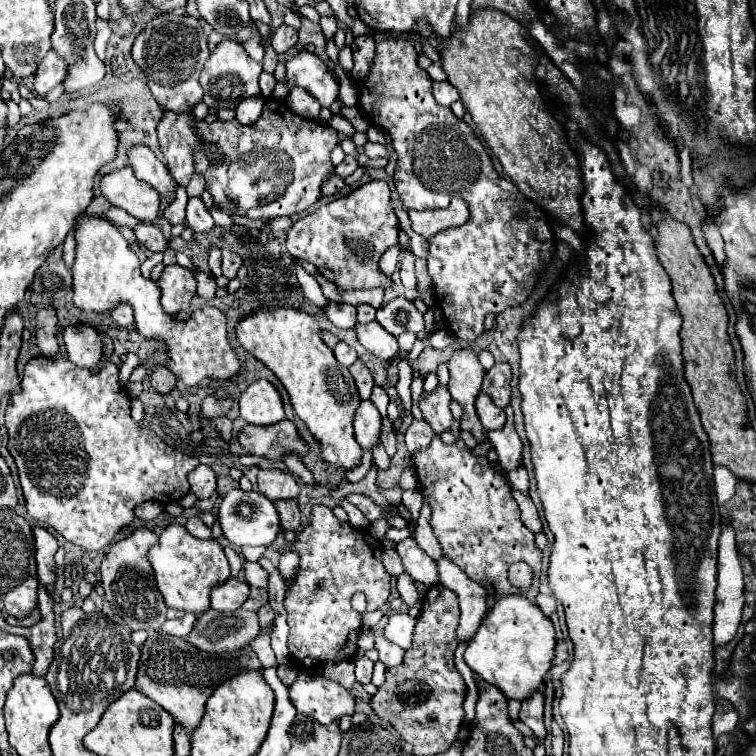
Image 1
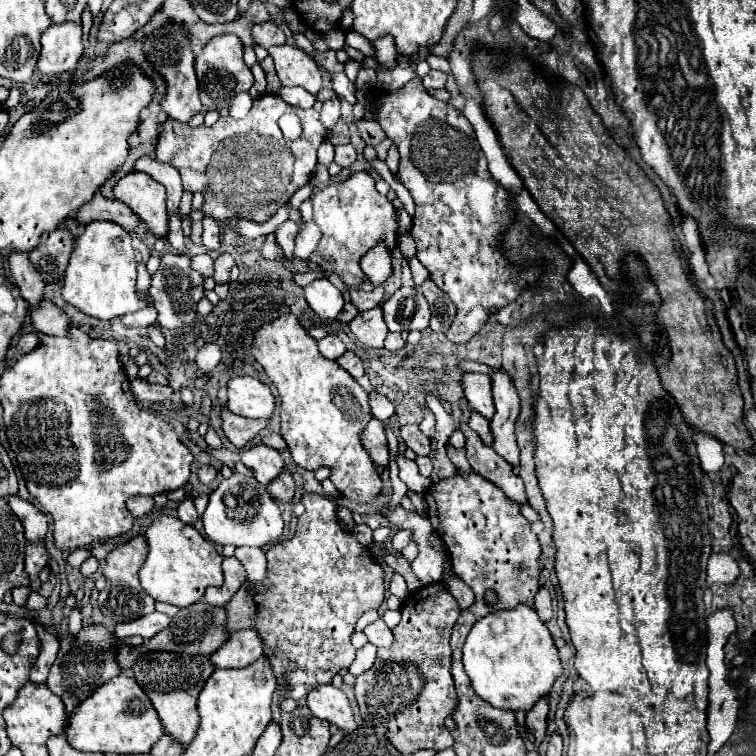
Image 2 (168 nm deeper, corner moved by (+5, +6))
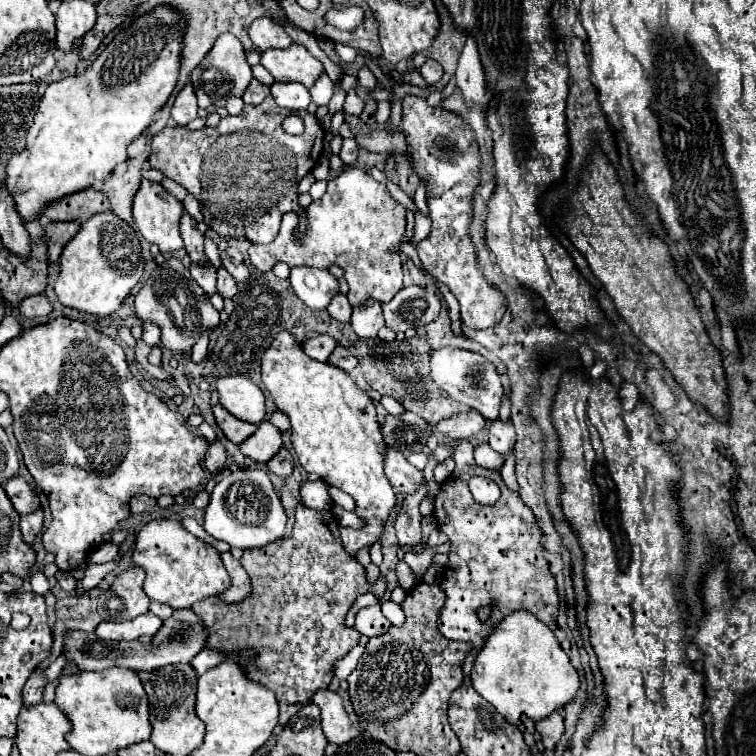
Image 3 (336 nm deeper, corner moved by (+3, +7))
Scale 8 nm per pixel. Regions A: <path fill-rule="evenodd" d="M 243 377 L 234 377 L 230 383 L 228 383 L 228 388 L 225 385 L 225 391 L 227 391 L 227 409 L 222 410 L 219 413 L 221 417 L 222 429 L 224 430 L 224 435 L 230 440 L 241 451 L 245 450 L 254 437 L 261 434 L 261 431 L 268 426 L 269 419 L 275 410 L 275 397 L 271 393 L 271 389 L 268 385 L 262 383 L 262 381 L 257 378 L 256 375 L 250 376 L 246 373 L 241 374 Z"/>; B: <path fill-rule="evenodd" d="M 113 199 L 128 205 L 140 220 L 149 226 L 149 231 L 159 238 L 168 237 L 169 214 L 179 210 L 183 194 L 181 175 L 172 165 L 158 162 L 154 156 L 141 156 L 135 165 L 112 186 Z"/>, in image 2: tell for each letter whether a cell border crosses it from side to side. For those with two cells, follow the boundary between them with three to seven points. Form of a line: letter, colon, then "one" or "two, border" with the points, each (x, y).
A: two, border (227, 409), (241, 416), (268, 420)
B: two, border (132, 169), (146, 172), (163, 186), (166, 192), (165, 203), (168, 214)

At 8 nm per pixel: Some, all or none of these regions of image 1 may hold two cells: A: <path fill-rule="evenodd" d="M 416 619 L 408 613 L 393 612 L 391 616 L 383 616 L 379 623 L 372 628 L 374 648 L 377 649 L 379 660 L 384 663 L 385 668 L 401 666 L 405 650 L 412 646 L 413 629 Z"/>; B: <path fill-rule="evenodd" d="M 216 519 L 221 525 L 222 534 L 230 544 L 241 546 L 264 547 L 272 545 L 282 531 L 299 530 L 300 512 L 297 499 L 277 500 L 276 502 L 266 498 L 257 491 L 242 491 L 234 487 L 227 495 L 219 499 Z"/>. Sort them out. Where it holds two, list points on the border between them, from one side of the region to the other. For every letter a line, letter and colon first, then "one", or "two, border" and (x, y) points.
A: two, border (388, 616), (383, 633), (390, 641), (396, 643), (404, 650)
B: two, border (274, 502), (273, 504), (283, 530)

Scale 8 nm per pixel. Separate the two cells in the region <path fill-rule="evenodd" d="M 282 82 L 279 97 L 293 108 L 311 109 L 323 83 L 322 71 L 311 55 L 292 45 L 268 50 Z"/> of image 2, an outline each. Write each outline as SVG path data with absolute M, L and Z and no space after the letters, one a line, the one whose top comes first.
M292 45L275 46L268 50L283 87L298 86L316 96L323 83L322 71L311 55Z
M298 86L283 87L279 91L279 97L286 103L293 105L293 108L311 109L317 101L316 96L306 89Z

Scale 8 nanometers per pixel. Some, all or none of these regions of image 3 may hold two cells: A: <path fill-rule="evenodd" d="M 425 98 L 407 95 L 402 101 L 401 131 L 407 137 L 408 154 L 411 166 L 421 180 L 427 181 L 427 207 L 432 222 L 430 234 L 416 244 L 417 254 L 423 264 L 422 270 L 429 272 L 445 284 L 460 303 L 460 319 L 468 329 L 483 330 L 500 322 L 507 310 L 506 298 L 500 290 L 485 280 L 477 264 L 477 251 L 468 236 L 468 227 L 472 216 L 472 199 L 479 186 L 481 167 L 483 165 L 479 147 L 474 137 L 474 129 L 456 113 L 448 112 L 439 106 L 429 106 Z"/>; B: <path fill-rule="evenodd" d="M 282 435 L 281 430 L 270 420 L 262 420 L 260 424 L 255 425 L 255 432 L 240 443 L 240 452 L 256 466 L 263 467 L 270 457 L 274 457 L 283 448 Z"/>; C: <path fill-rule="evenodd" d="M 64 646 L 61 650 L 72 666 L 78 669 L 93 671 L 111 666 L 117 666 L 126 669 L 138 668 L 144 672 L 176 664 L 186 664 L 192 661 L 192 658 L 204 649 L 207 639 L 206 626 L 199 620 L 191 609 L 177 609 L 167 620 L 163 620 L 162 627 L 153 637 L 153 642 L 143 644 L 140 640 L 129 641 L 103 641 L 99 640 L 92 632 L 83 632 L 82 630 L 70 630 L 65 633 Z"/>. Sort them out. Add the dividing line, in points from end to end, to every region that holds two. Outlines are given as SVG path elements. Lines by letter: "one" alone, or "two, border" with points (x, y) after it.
A: one
B: one
C: one

